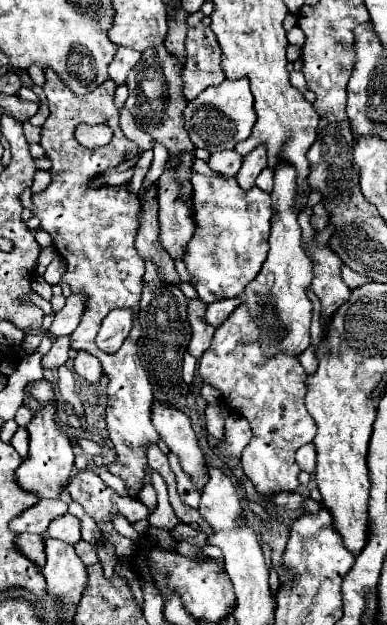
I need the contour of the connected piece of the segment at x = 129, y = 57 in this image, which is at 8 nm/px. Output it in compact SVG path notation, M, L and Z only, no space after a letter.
M116 45L116 55L114 55L114 61L110 63L110 77L122 85L128 77L128 73L134 69L136 61L138 61L140 53L134 51L134 49L128 49L124 45Z

